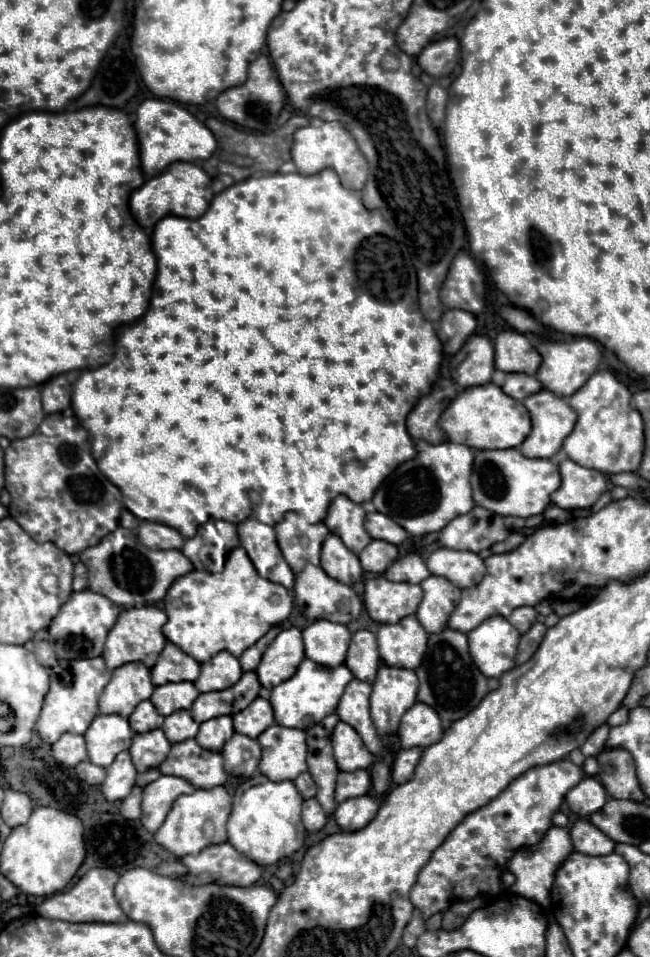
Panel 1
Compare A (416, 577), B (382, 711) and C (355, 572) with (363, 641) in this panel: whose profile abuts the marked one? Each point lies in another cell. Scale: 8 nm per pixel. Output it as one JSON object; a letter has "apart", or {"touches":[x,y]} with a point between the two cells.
{"A":"apart","B":{"touches":[376,674]},"C":"apart"}

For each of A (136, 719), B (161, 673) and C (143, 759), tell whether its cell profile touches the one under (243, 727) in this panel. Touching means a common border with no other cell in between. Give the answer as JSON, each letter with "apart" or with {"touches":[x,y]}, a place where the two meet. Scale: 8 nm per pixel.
{"A":"apart","B":"apart","C":"apart"}

